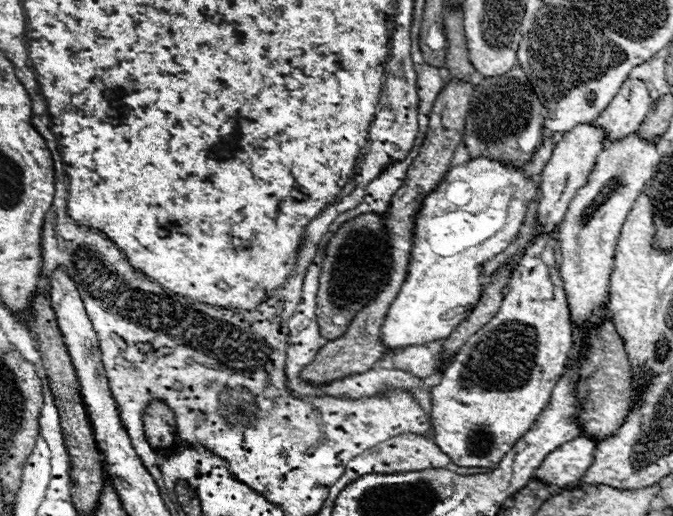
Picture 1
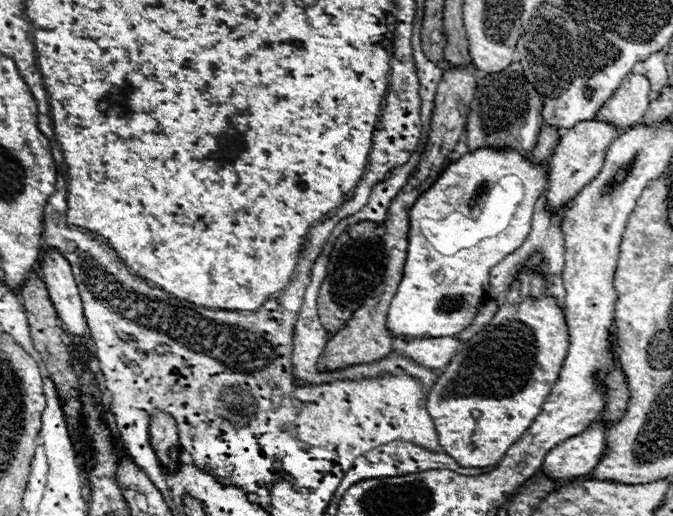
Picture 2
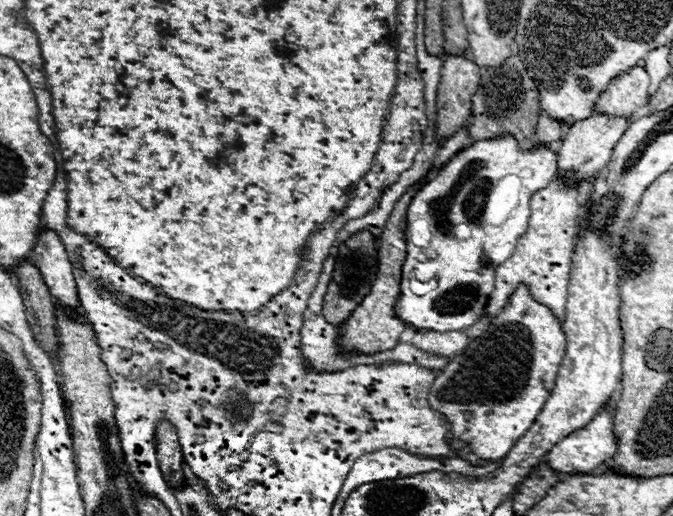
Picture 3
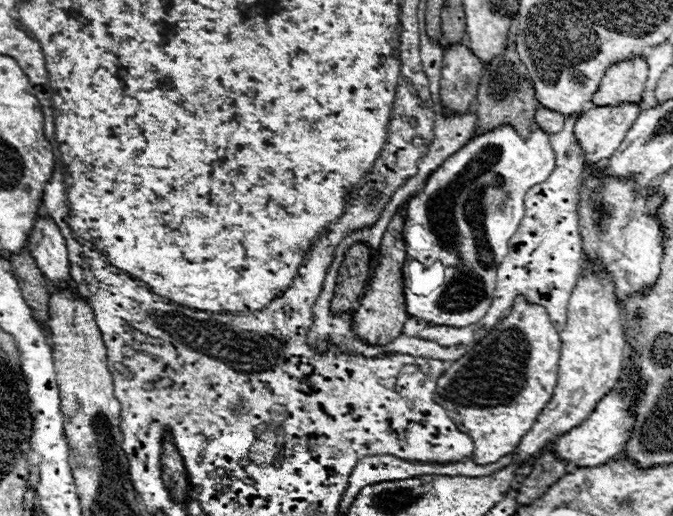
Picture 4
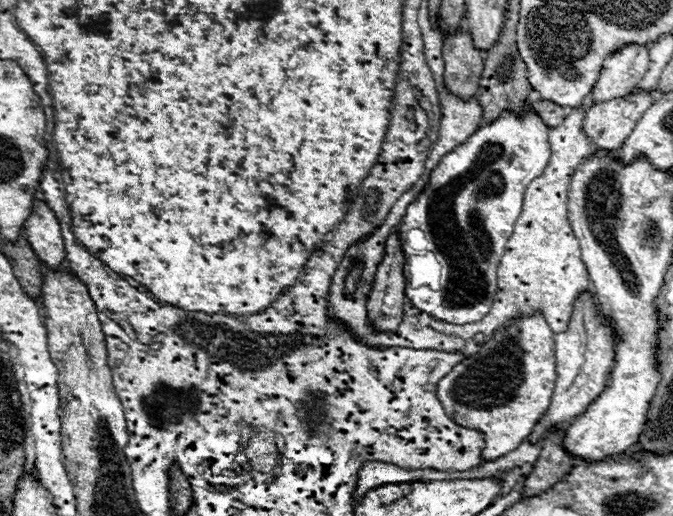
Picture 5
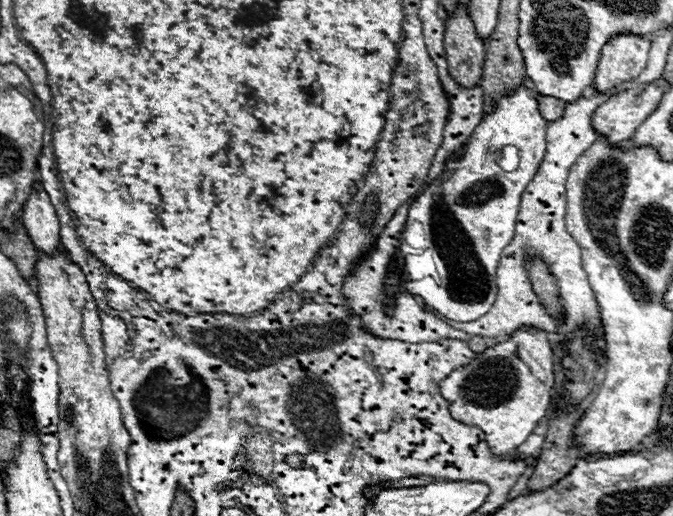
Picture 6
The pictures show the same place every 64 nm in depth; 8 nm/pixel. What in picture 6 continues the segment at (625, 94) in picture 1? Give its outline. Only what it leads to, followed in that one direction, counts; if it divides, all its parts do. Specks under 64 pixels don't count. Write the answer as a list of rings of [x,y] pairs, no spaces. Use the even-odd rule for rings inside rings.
[[[616,36],[602,50],[594,88],[600,94],[618,94],[618,84],[632,82],[648,64],[650,42],[638,36]]]

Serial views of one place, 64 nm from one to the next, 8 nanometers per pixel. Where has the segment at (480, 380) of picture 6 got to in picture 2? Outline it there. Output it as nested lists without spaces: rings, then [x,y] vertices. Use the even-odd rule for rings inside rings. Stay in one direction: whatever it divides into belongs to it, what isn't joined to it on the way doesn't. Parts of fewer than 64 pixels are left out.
[[[534,252],[528,258],[526,270],[522,270],[510,284],[510,290],[492,322],[462,346],[462,350],[450,360],[444,374],[440,376],[440,380],[436,380],[428,394],[428,412],[434,418],[434,426],[438,428],[438,442],[442,450],[456,460],[458,466],[496,466],[506,454],[506,450],[536,420],[546,398],[552,392],[552,386],[558,380],[562,362],[570,346],[568,326],[558,300],[554,296],[544,294],[546,278],[542,274],[536,274],[540,262],[540,252]]]

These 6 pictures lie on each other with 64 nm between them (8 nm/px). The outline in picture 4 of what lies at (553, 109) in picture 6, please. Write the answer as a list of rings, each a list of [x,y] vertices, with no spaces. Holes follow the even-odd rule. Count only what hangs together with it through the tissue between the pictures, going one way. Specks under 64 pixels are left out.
[[[538,106],[536,110],[536,124],[546,132],[546,134],[558,134],[564,126],[564,118],[562,114],[554,114],[542,106]]]

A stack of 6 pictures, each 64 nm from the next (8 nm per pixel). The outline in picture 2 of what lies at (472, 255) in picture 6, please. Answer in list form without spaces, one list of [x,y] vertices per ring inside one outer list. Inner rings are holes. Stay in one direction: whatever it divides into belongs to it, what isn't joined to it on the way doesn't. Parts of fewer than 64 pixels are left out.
[[[480,148],[468,152],[458,162],[448,164],[442,176],[416,200],[410,210],[408,258],[402,282],[390,304],[390,316],[386,322],[388,332],[394,338],[406,340],[454,336],[462,332],[472,322],[486,296],[490,286],[490,268],[506,254],[516,250],[528,236],[532,208],[544,192],[546,180],[546,166],[532,166],[528,158],[522,158],[514,150],[496,152],[490,148]]]

